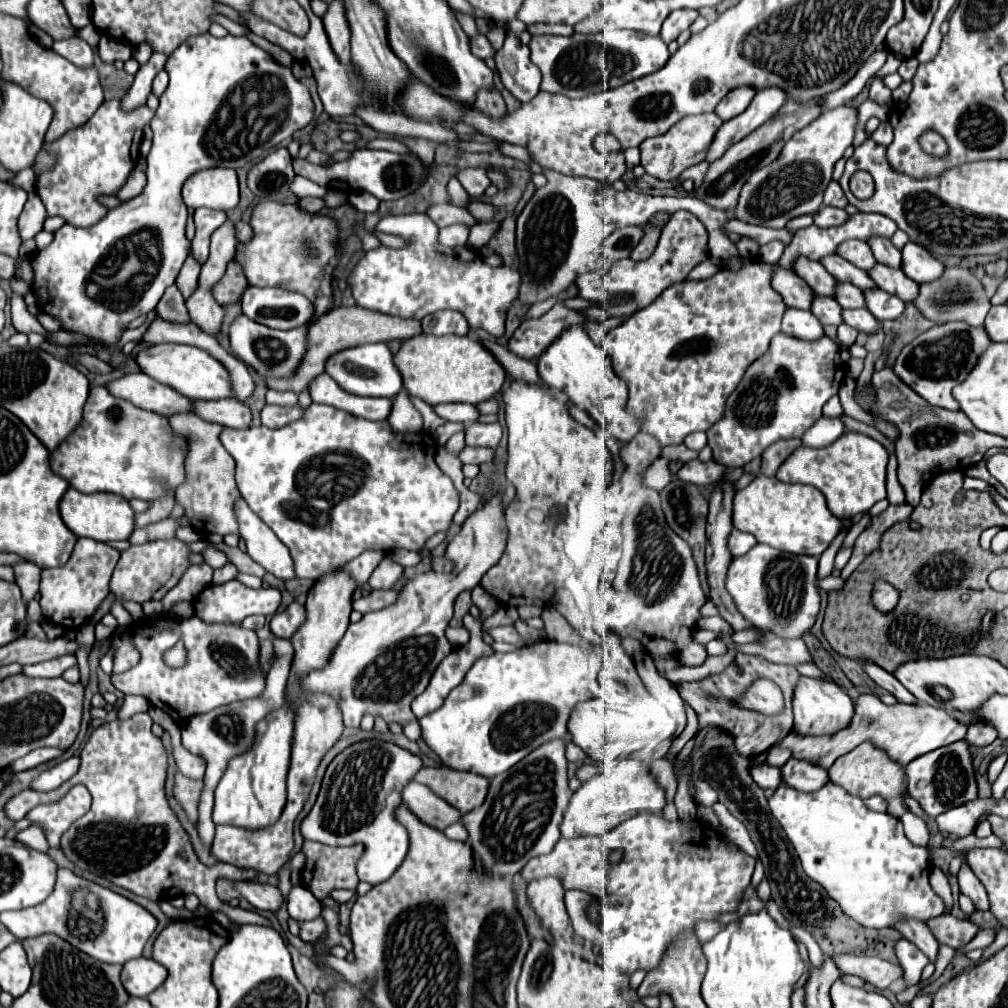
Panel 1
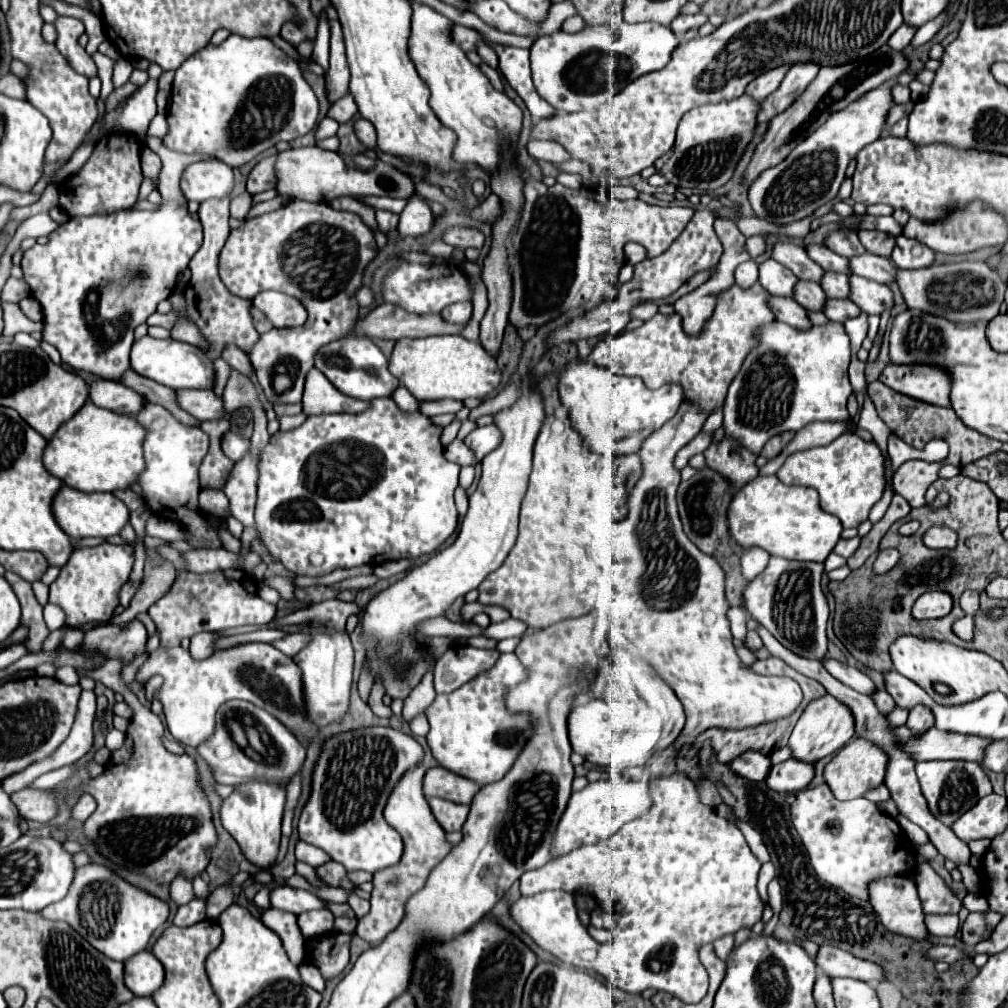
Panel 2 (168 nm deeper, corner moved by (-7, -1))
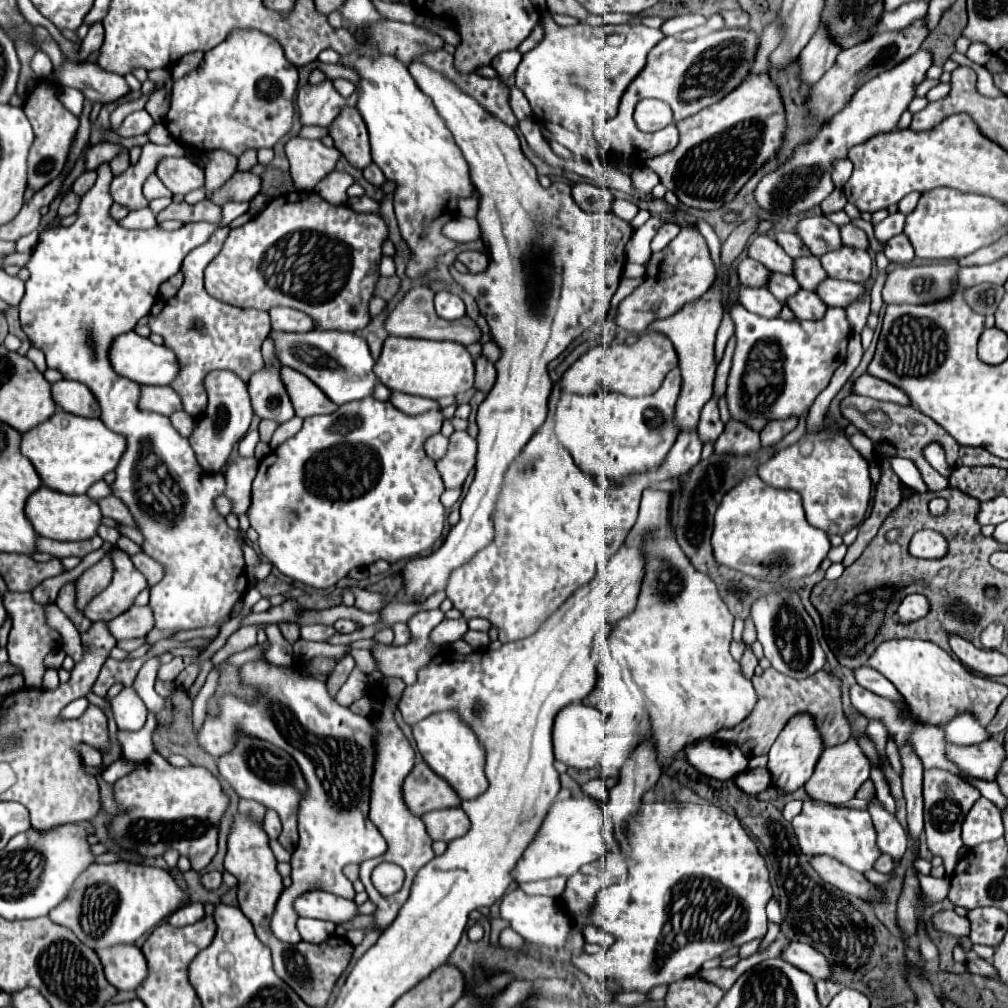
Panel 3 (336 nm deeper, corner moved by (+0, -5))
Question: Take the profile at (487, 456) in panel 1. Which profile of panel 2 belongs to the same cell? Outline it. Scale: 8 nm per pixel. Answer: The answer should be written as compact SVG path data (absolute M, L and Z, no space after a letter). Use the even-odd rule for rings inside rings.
M455 439L447 449L445 449L445 457L457 465L477 465L477 457L475 453L465 445L461 443L459 439Z

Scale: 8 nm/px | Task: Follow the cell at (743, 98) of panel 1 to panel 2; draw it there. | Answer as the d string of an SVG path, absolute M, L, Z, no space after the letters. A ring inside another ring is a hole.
M779 67L779 69L771 69L769 73L763 73L753 83L747 85L745 95L749 95L753 101L763 101L769 93L773 93L779 87L779 83L783 81L787 69L789 67Z

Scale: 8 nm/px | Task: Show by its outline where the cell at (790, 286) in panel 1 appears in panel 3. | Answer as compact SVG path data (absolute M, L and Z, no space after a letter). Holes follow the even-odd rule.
M750 257L740 261L738 267L736 267L736 273L738 273L738 279L742 285L748 285L748 287L764 287L766 281L768 281L768 269L758 265L758 261L752 261Z

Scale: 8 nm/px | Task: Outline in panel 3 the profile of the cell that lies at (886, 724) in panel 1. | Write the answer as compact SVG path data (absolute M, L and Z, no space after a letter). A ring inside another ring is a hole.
M986 739L984 743L972 747L948 745L948 759L956 763L966 775L994 781L994 777L998 777L1002 761L1006 759L1006 753L1002 743Z

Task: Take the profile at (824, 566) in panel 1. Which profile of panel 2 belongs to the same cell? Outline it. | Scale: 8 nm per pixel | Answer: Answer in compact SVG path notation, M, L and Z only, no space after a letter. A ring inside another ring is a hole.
M843 433L825 447L791 453L777 477L785 485L805 485L819 491L823 511L839 517L843 527L859 527L869 509L885 493L885 455L875 441L863 441L855 433Z

